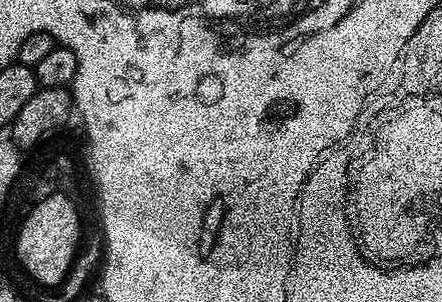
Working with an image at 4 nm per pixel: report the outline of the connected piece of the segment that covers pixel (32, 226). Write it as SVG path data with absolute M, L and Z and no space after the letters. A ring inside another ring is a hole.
M46 193L38 205L30 207L21 216L20 221L26 228L17 230L16 242L20 245L19 257L26 260L28 273L38 275L46 283L65 279L80 254L78 242L82 239L83 226L74 220L74 206L66 203L66 199L57 199Z

